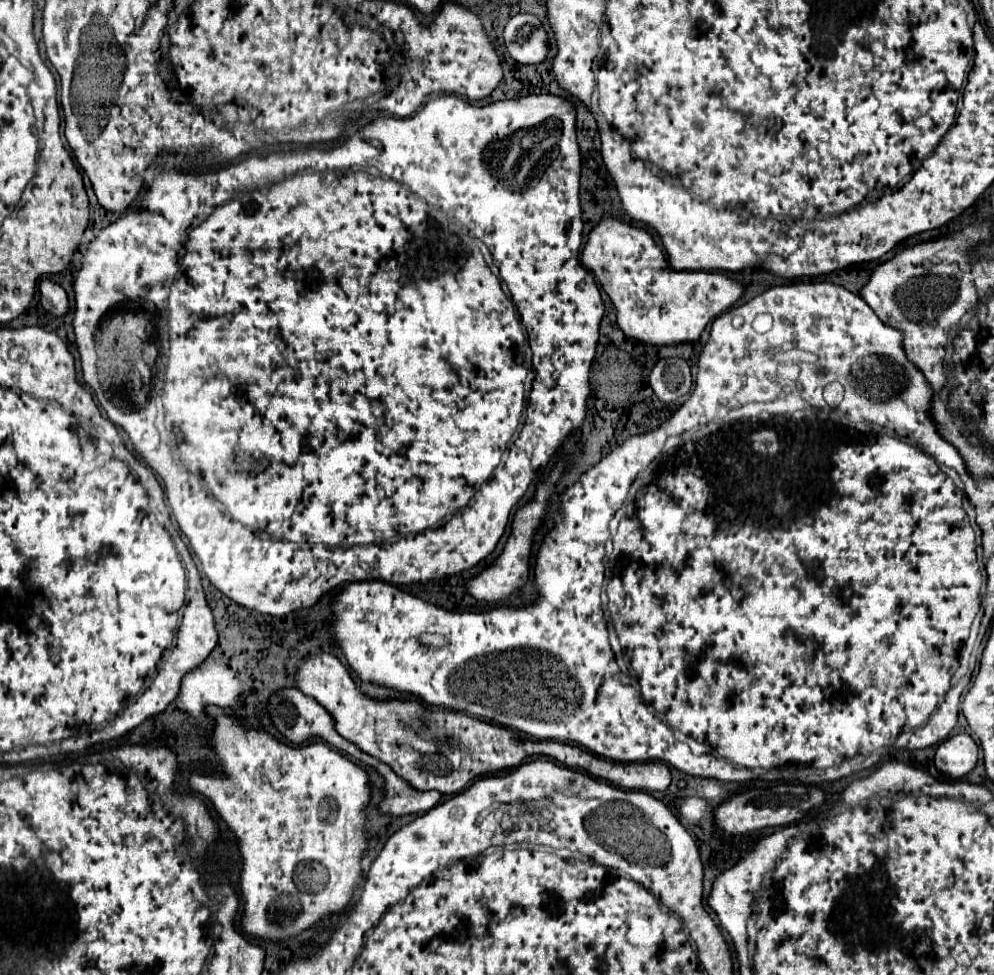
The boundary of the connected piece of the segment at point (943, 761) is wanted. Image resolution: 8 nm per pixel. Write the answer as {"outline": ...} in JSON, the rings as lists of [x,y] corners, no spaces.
{"outline":[[[966,733],[954,735],[946,739],[938,749],[936,749],[936,769],[944,773],[950,779],[962,779],[968,775],[978,761],[978,747],[974,739]]]}

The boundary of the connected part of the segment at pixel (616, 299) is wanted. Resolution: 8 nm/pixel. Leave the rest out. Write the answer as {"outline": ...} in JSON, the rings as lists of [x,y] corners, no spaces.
{"outline":[[[610,215],[592,229],[582,251],[582,263],[612,299],[624,335],[646,345],[698,341],[704,327],[742,295],[742,285],[726,275],[674,271],[648,231],[634,229]]]}

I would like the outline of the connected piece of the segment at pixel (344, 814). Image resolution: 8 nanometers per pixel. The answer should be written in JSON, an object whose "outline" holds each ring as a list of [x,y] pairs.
{"outline":[[[208,707],[208,713],[216,723],[210,743],[224,775],[194,773],[190,787],[204,793],[214,803],[218,815],[230,825],[240,841],[240,853],[244,859],[240,877],[244,931],[266,939],[290,937],[302,933],[320,919],[340,913],[362,879],[360,859],[368,845],[368,835],[364,833],[364,809],[370,801],[366,771],[322,741],[300,747],[284,745],[262,729],[248,729],[242,721],[232,719],[228,709]]]}

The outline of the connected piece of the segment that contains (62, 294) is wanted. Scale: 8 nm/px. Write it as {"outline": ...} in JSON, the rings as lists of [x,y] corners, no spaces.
{"outline":[[[46,277],[40,281],[40,303],[52,315],[64,315],[68,311],[66,291]]]}

